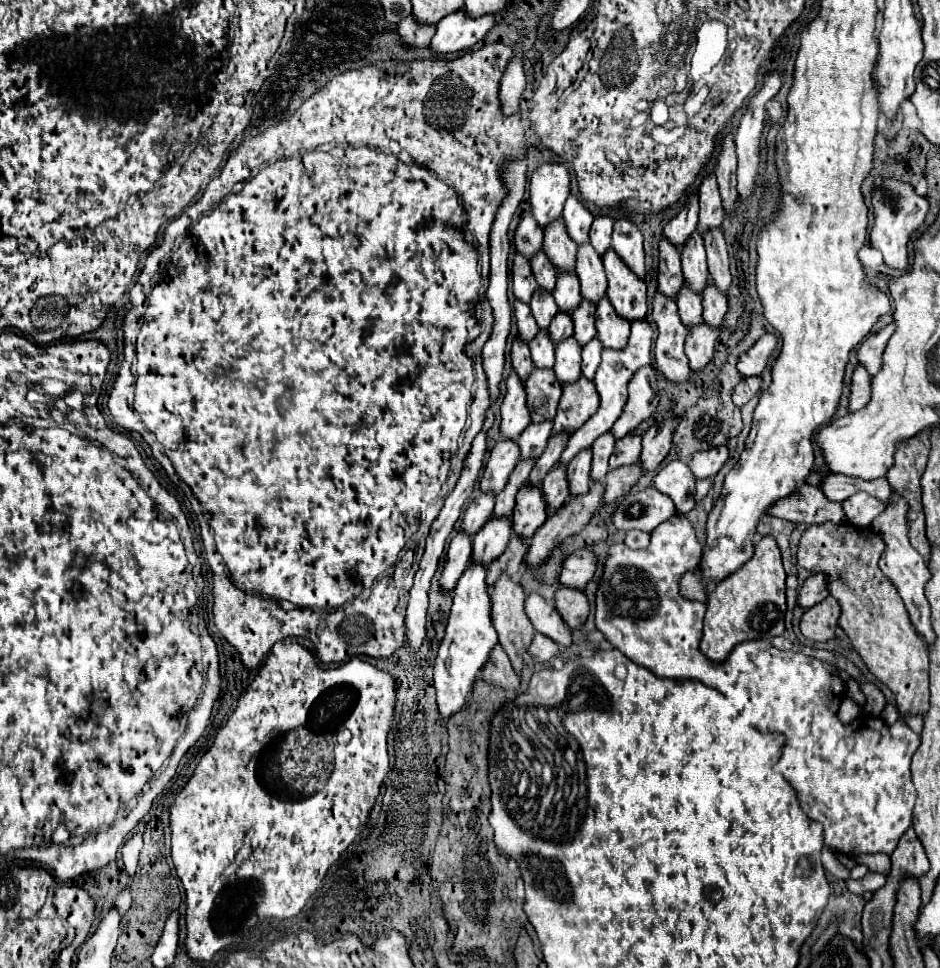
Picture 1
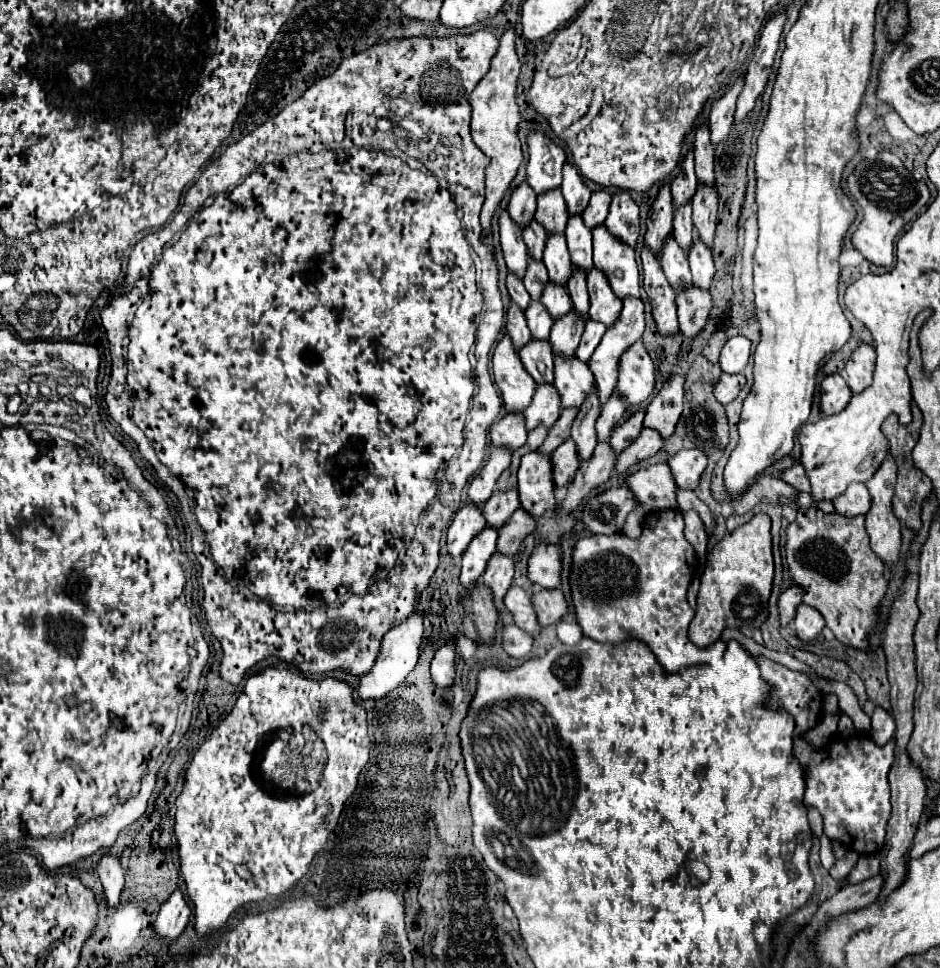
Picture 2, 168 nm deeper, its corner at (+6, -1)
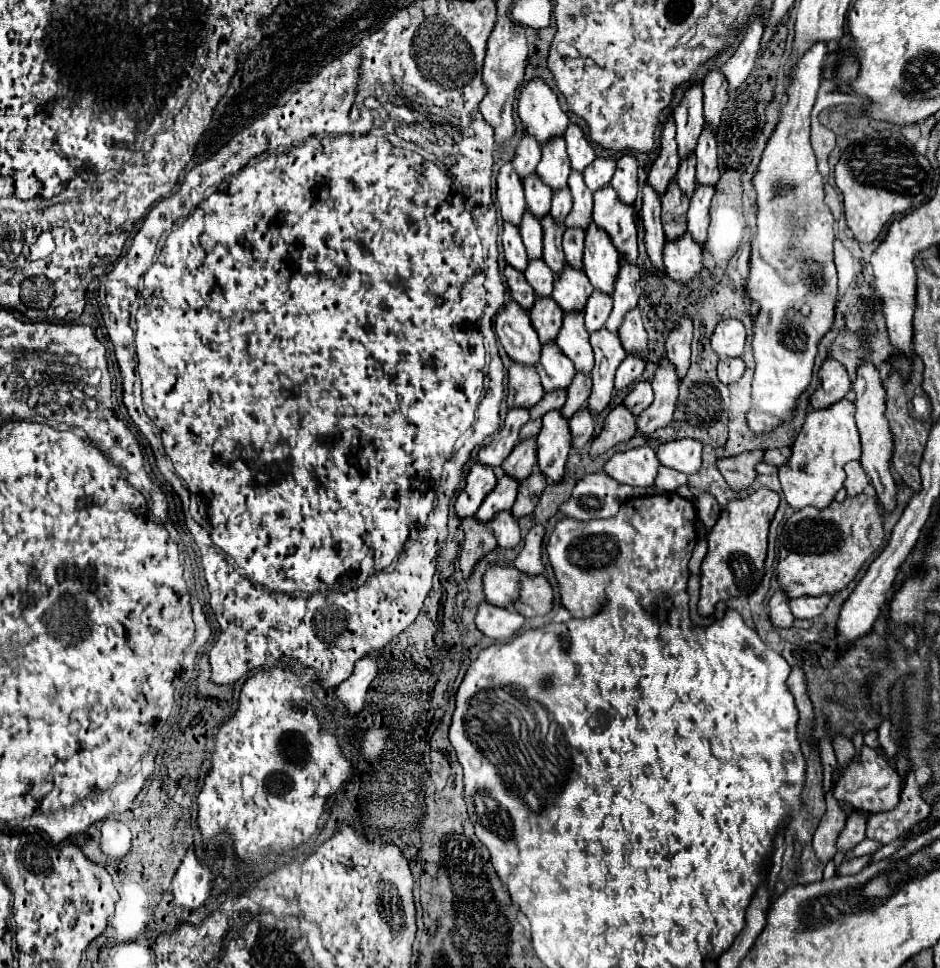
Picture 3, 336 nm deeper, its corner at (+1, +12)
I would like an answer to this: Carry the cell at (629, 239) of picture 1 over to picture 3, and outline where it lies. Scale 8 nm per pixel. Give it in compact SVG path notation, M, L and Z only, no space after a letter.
M629 155L617 161L617 171L611 181L611 187L617 191L619 201L625 205L635 205L639 183L637 183L637 161Z

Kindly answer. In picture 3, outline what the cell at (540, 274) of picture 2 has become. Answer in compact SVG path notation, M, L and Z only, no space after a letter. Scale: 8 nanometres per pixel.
M527 213L523 217L523 225L521 225L519 233L525 243L527 257L543 259L543 227L539 221L535 221L535 217L531 217L531 213Z

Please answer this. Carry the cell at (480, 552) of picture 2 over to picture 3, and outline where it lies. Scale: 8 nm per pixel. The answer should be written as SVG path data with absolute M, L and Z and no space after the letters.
M499 477L497 487L485 497L475 519L479 523L491 523L497 513L511 511L513 503L515 503L515 493L517 493L515 481L511 481L511 477Z

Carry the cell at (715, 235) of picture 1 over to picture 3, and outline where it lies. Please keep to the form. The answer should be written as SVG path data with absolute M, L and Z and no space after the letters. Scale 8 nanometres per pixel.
M703 129L695 149L695 157L697 157L697 183L717 187L721 179L717 169L717 143L715 135L709 129Z

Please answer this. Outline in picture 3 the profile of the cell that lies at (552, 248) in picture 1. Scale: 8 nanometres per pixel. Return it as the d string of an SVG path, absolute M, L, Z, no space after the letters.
M563 139L551 141L551 145L543 147L543 157L537 165L537 175L545 185L549 185L553 191L567 189L571 167L567 165L567 151L563 145Z

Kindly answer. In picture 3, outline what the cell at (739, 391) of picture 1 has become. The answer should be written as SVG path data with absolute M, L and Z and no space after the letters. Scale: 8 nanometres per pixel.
M721 359L719 361L719 367L717 367L717 375L719 375L719 381L729 385L729 383L735 383L743 377L745 373L745 363L743 359Z

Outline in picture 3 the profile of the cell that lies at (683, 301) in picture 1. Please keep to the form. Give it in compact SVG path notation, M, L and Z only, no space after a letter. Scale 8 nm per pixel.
M675 183L669 185L669 191L661 197L661 205L663 205L663 229L665 229L665 237L667 241L675 241L679 237L683 237L687 233L687 209L689 209L689 201L687 197L683 197L683 193L679 191L679 187Z

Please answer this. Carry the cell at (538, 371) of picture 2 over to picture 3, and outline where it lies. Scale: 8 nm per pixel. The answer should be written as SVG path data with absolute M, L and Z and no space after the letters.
M535 299L535 309L531 309L531 323L539 335L541 345L555 341L559 329L561 329L561 321L563 321L563 313L559 309L559 305L555 305L555 301L539 301Z

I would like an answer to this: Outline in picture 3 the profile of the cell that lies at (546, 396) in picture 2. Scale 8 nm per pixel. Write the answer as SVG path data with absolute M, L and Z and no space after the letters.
M555 341L551 345L543 345L541 361L537 365L537 373L541 377L541 385L545 393L567 389L575 377L575 367L563 353L559 353L559 347Z

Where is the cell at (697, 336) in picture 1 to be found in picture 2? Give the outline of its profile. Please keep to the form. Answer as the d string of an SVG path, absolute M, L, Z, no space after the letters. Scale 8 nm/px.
M690 284L690 290L678 290L676 306L680 330L688 338L694 338L708 320L708 312L712 306L708 290L698 290L698 286Z

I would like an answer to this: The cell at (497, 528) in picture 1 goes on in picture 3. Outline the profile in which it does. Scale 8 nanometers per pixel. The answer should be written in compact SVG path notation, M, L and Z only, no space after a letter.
M535 439L531 441L521 441L511 455L507 457L507 461L501 465L503 473L511 479L515 479L517 483L523 483L533 471L535 471Z

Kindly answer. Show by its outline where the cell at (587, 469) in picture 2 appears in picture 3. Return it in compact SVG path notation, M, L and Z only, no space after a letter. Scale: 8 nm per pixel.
M617 405L615 409L609 411L601 433L597 437L593 437L589 455L591 457L603 455L611 447L615 447L619 443L627 443L633 435L635 435L635 415L627 413L627 409L623 405Z

